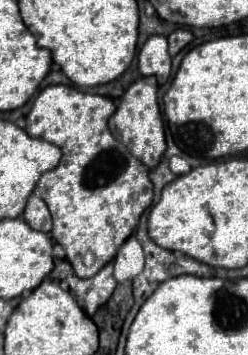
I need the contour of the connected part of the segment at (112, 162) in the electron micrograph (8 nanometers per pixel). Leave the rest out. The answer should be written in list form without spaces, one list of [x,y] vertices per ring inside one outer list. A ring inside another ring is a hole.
[[[50,85],[34,99],[30,113],[26,115],[26,133],[30,137],[38,137],[50,141],[62,149],[62,161],[52,171],[46,171],[34,193],[46,201],[52,215],[52,239],[60,243],[66,251],[66,259],[74,267],[78,277],[94,277],[106,263],[110,263],[120,249],[120,245],[134,233],[140,215],[152,205],[154,187],[148,177],[148,169],[142,161],[132,157],[128,147],[114,139],[108,129],[108,119],[116,111],[112,99],[82,93],[68,85]]]

